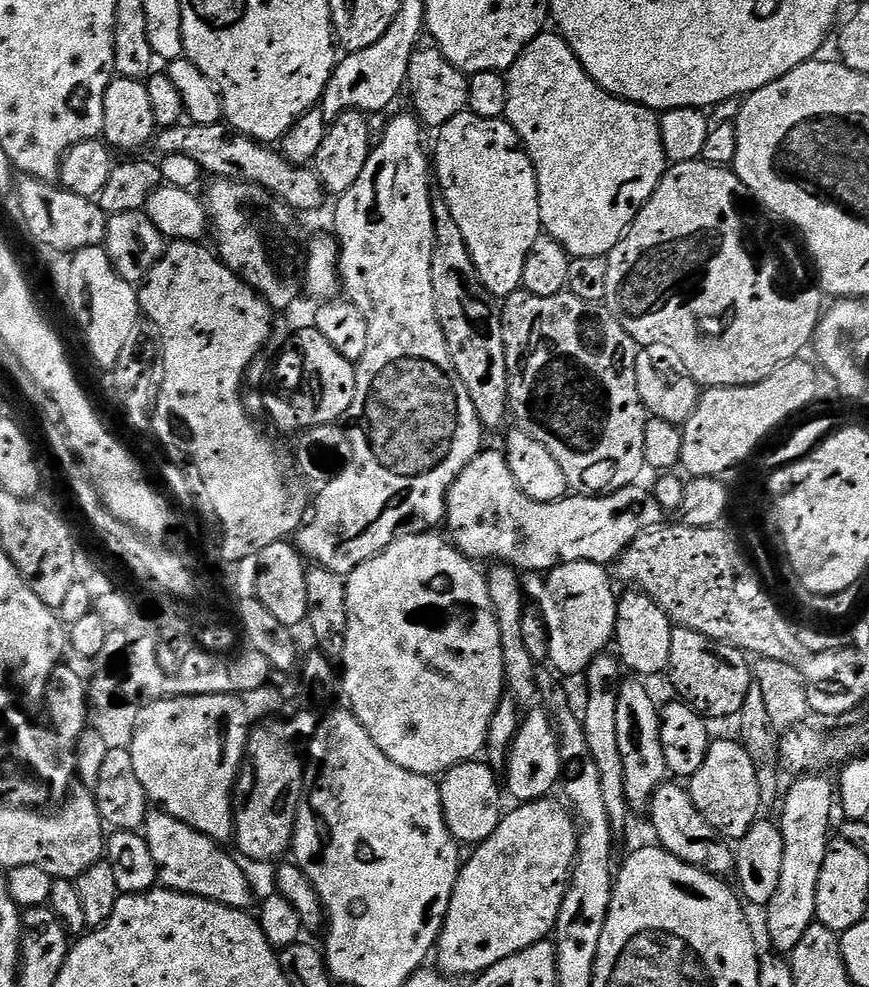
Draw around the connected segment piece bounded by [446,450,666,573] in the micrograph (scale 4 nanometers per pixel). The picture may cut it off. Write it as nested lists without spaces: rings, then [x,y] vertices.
[[[481,450],[448,491],[446,528],[452,531],[451,543],[476,562],[496,560],[492,562],[543,573],[570,562],[608,566],[642,533],[665,523],[666,513],[658,506],[655,491],[640,487],[635,483],[609,496],[568,494],[563,500],[538,502],[514,482],[503,451]]]

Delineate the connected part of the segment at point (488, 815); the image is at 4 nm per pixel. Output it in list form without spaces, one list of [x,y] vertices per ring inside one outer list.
[[[469,762],[467,764],[459,764],[454,766],[450,771],[443,773],[442,779],[439,781],[440,786],[440,797],[442,798],[442,810],[444,811],[444,825],[450,830],[450,834],[456,841],[460,844],[481,844],[486,838],[490,838],[490,834],[494,834],[494,830],[499,826],[502,819],[502,811],[500,812],[500,788],[502,792],[502,784],[498,781],[497,773],[493,772],[491,768],[488,767],[487,763],[484,762]]]

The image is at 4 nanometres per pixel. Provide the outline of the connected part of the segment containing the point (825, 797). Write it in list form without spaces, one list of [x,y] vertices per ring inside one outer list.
[[[804,774],[792,785],[787,785],[786,793],[782,798],[782,805],[779,807],[780,820],[778,827],[782,834],[783,854],[781,877],[778,880],[778,888],[773,898],[766,905],[766,924],[768,934],[772,942],[771,947],[780,954],[790,954],[809,929],[815,923],[817,908],[818,879],[822,870],[823,859],[826,858],[826,850],[830,843],[830,822],[832,820],[832,800],[834,804],[834,784],[827,780],[824,774]]]

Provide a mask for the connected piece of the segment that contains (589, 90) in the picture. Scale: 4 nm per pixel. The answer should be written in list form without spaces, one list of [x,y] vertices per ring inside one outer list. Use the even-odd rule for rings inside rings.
[[[545,30],[539,36],[535,36],[532,41],[522,50],[520,57],[512,63],[511,68],[506,73],[508,81],[508,101],[504,116],[512,129],[520,136],[520,143],[528,151],[528,156],[532,164],[536,167],[536,181],[540,191],[540,223],[543,231],[552,236],[564,247],[569,256],[607,256],[618,246],[618,242],[628,233],[628,228],[634,222],[634,218],[642,210],[642,206],[654,194],[660,179],[664,177],[666,171],[666,161],[664,158],[664,147],[660,137],[660,122],[657,113],[651,108],[643,108],[641,104],[635,104],[629,100],[622,100],[619,96],[612,96],[582,66],[582,62],[574,54],[574,50],[564,41],[563,36],[555,31]]]

